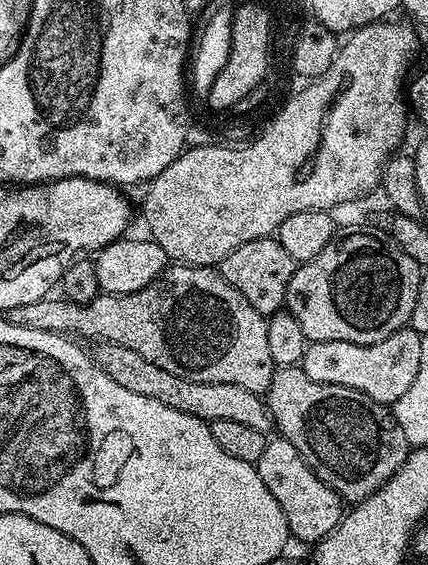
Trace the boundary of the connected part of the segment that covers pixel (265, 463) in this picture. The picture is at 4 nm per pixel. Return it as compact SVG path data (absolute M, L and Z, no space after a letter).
M282 436L272 437L268 441L265 452L261 452L257 469L261 480L265 480L265 488L273 492L273 500L281 504L281 512L285 512L287 529L292 539L300 538L303 542L314 544L320 542L329 532L337 528L343 519L345 503L333 488L329 488L305 464L305 460Z

